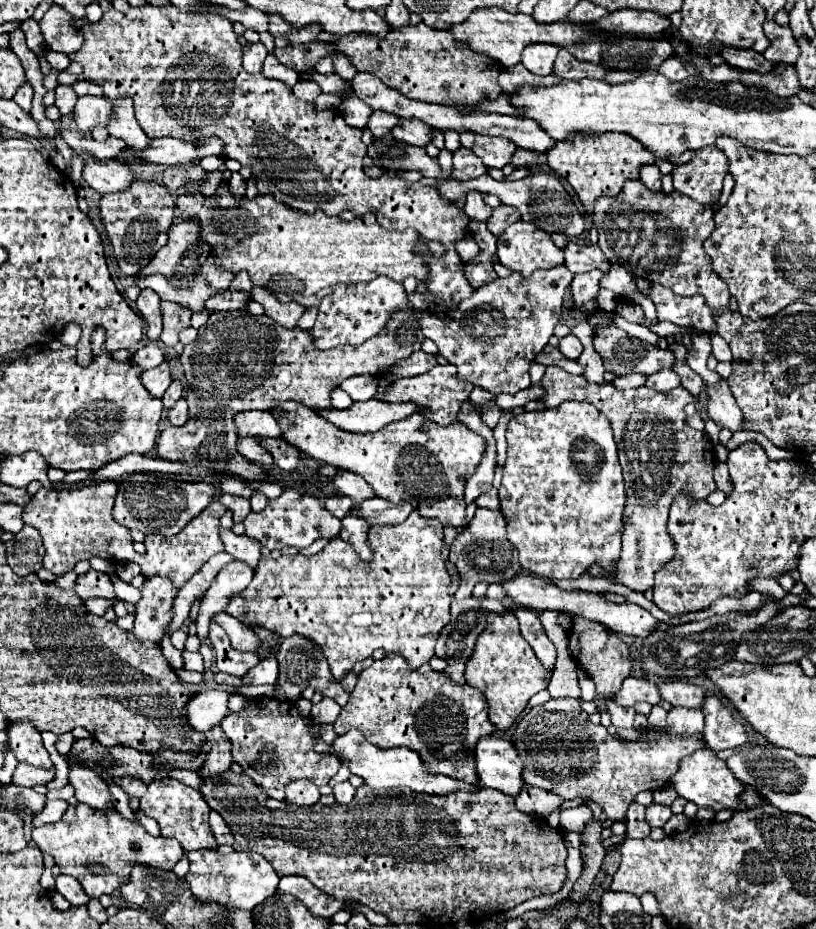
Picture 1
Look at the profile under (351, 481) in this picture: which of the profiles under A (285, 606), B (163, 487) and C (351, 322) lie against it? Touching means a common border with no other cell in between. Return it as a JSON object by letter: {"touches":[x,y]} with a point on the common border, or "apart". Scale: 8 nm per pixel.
{"A":"apart","B":"apart","C":"apart"}

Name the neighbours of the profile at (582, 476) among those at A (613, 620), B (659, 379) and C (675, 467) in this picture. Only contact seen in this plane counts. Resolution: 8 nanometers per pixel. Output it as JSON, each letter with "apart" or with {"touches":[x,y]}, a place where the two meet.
{"A":{"touches":[537,576]},"B":"apart","C":{"touches":[621,475]}}

